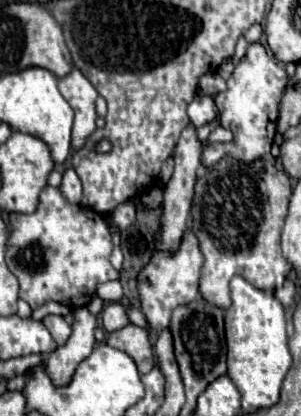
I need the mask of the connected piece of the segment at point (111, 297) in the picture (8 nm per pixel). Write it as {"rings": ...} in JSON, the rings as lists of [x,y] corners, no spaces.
{"rings":[[[108,281],[108,283],[100,285],[98,291],[96,291],[96,295],[98,295],[102,301],[106,301],[106,303],[114,303],[114,301],[120,301],[120,299],[124,297],[120,281]]]}

